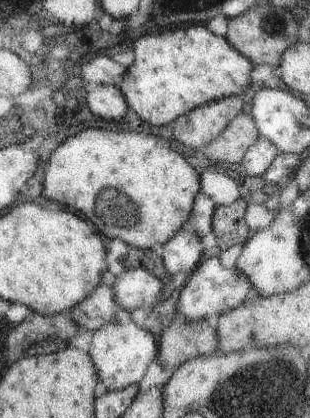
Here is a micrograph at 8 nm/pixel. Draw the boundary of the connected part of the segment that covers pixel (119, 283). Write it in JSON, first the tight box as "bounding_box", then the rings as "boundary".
{"bounding_box":[111,268,164,311],"boundary":[[[125,268],[122,274],[115,277],[111,287],[117,306],[131,311],[140,307],[152,309],[157,306],[164,283],[147,270]]]}

